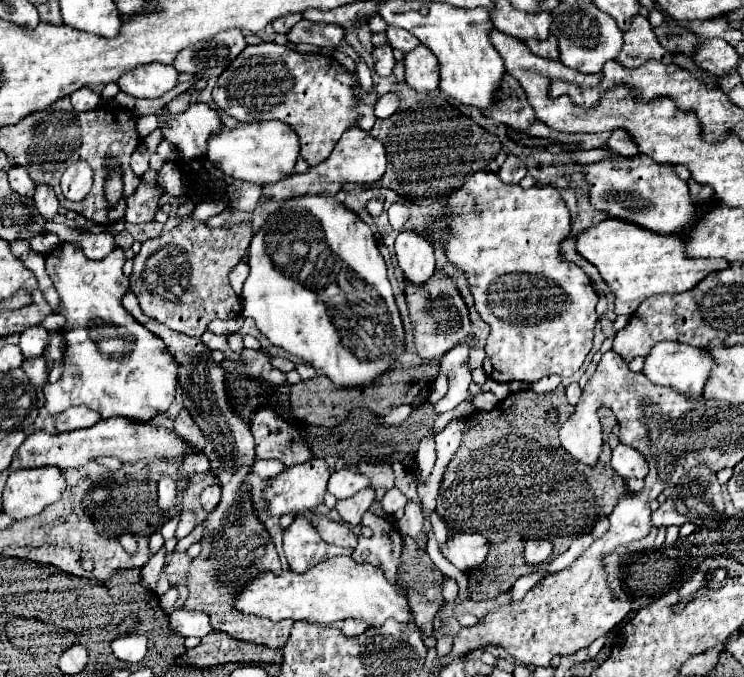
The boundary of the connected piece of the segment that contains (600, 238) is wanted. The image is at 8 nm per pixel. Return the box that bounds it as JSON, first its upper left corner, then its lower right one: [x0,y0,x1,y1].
[576,218,728,314]

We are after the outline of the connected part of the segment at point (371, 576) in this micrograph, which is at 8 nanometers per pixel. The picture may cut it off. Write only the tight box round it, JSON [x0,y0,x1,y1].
[234,556,412,626]

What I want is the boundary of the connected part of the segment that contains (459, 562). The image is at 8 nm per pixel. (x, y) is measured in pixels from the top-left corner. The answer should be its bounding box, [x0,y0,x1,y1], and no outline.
[440,534,488,570]

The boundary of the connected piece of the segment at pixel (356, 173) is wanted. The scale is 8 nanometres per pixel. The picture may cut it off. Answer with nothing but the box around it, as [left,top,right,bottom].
[264,126,386,200]

